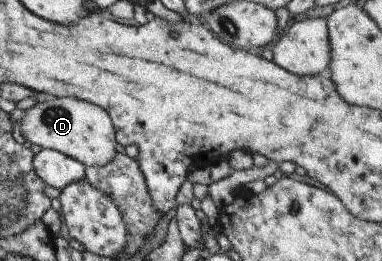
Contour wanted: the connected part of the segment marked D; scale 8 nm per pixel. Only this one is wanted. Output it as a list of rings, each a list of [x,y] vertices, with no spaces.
[[[54,97],[35,103],[20,118],[20,128],[16,133],[30,145],[58,151],[84,167],[106,165],[116,154],[114,147],[117,142],[108,113],[98,105],[88,105],[86,101],[74,97]]]

